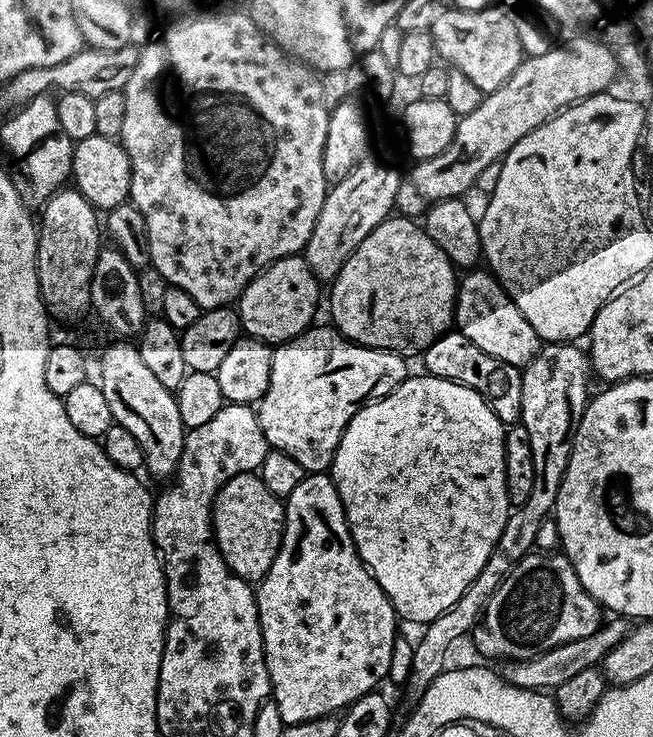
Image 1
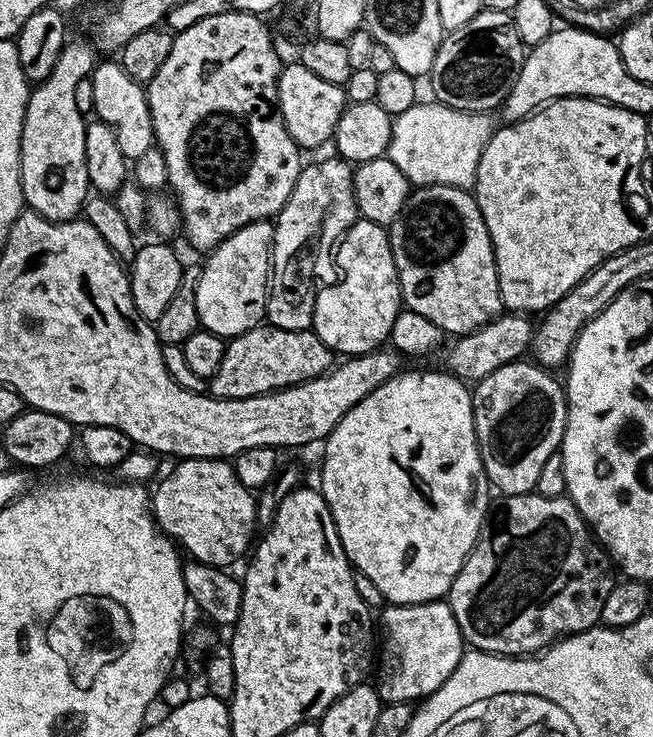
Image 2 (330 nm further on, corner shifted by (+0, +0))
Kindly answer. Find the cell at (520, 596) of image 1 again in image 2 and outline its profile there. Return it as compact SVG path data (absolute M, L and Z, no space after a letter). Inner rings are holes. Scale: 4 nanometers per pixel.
M535 490L517 496L501 495L499 499L489 507L480 536L446 597L465 641L482 652L527 656L565 636L597 627L602 602L606 602L614 583L614 568L574 502L567 495L546 498Z

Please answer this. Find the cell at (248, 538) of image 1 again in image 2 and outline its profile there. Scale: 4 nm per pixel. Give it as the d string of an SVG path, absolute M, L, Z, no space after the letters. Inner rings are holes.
M180 460L177 465L151 493L156 527L185 553L188 551L191 559L227 569L253 547L258 525L257 497L253 489L238 482L235 467L228 460Z

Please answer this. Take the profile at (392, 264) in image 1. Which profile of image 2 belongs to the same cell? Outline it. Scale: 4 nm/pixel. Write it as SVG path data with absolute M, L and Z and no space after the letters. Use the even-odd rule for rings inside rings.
M357 218L336 245L334 264L344 277L337 284L325 283L316 293L311 331L315 332L320 341L333 353L345 352L343 355L348 358L375 352L387 341L390 326L394 326L394 318L398 318L402 311L398 270L394 266L394 254L390 250L387 227Z

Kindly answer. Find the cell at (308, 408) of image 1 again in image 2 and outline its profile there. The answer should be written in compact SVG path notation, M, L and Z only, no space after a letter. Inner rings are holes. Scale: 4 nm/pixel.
M264 322L259 328L246 330L241 336L233 336L225 343L222 366L218 366L218 374L210 377L210 392L221 400L241 400L277 392L279 388L289 388L323 376L333 367L332 359L333 353L315 332L282 330Z

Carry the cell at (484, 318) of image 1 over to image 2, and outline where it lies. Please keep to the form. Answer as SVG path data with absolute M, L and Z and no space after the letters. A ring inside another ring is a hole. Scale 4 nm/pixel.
M437 184L413 187L404 211L392 219L387 229L404 308L422 314L422 318L430 318L441 332L453 337L478 330L501 315L490 234L482 210L469 189Z

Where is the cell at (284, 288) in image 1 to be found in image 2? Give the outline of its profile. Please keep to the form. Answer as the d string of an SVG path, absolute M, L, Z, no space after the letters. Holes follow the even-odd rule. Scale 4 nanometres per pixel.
M272 220L249 222L207 253L205 260L208 261L203 261L196 291L198 318L203 331L231 338L260 327L268 311L273 238Z

